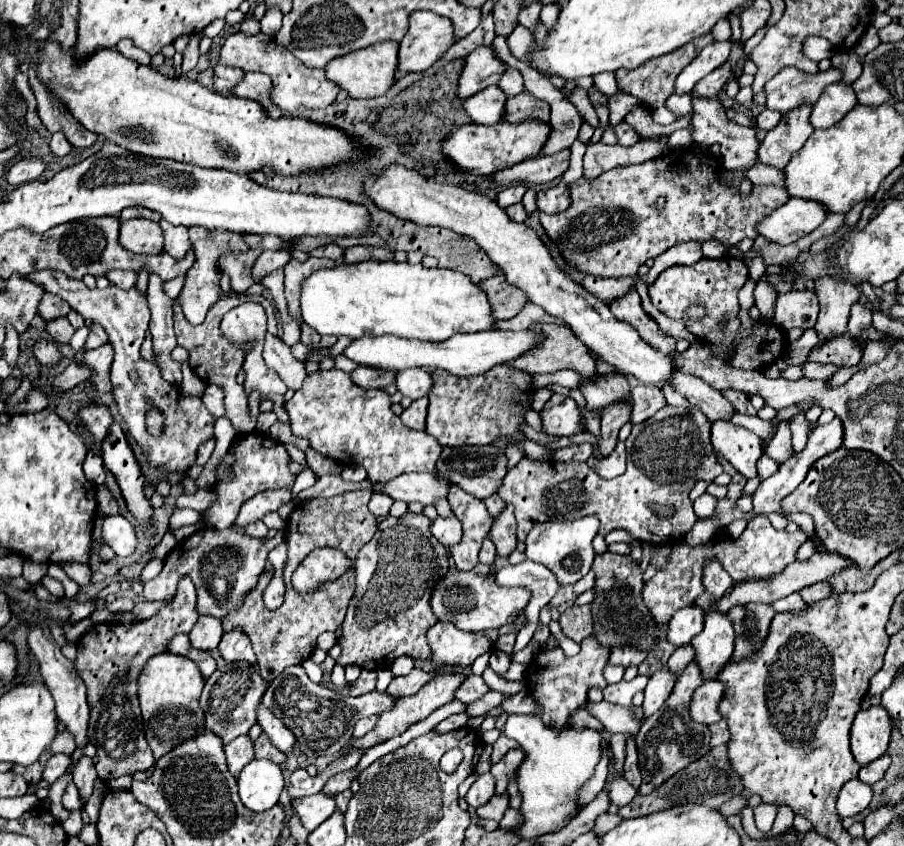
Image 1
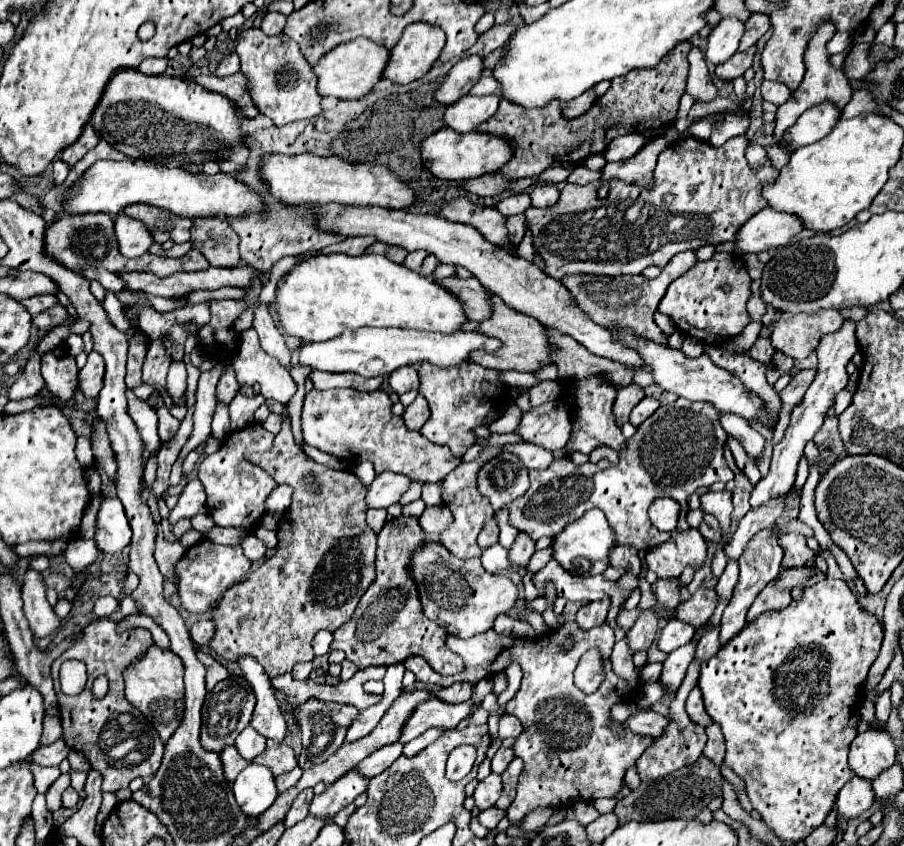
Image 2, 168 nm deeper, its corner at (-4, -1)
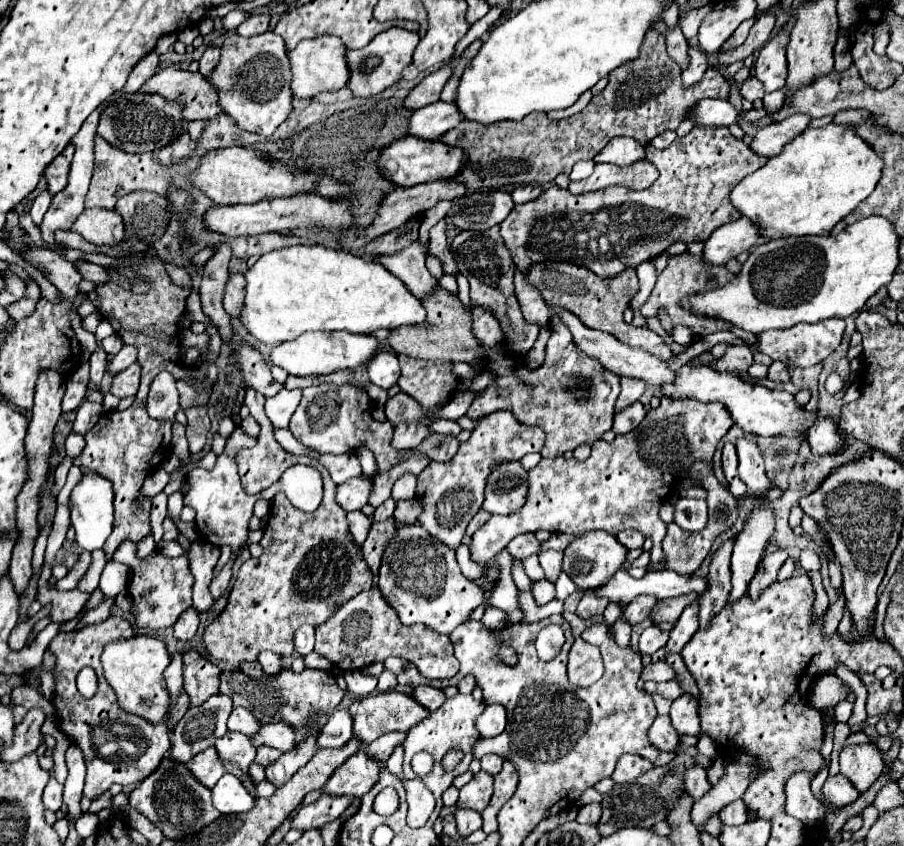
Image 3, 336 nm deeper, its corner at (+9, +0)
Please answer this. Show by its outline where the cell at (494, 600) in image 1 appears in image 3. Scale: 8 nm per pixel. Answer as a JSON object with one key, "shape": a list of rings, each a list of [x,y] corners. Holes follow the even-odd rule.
{"shape":[[[419,524],[399,526],[391,538],[379,574],[379,590],[385,600],[397,610],[403,624],[425,624],[439,634],[451,634],[461,622],[469,620],[471,612],[487,602],[485,590],[467,580],[457,564],[455,550],[429,536]]]}

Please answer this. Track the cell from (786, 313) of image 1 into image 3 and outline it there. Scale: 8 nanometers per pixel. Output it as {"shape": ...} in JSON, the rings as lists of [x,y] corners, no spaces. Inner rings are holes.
{"shape":[[[827,318],[825,322],[815,322],[815,324],[797,324],[791,326],[789,330],[767,330],[759,334],[759,350],[773,360],[785,362],[785,366],[813,366],[827,358],[841,342],[845,330],[845,322],[841,318]]]}

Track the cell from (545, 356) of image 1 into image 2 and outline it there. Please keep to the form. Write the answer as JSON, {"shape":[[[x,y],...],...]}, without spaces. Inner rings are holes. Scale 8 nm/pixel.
{"shape":[[[488,291],[492,297],[492,313],[488,319],[480,321],[478,325],[478,333],[482,331],[482,335],[490,335],[490,337],[498,337],[502,341],[502,347],[494,353],[488,353],[488,351],[472,351],[468,361],[470,363],[478,363],[482,367],[488,367],[488,369],[496,369],[496,371],[504,371],[504,369],[514,369],[514,371],[536,371],[544,365],[550,365],[552,363],[552,351],[548,347],[548,339],[546,339],[546,333],[544,333],[544,325],[538,323],[534,317],[528,317],[528,315],[522,315],[514,309],[510,309],[498,295],[494,295],[492,291]]]}

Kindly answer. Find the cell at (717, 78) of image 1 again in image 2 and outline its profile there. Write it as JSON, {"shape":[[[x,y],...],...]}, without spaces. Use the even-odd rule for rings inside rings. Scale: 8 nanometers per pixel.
{"shape":[[[752,45],[750,49],[742,51],[742,53],[740,53],[740,51],[734,53],[728,61],[716,65],[716,75],[718,75],[720,79],[736,79],[736,77],[744,75],[744,71],[752,67],[752,59],[754,59],[754,53],[756,53],[756,51],[758,51],[758,47]]]}

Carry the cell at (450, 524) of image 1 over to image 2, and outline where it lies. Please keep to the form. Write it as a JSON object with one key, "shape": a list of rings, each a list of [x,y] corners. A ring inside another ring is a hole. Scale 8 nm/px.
{"shape":[[[444,505],[426,507],[424,513],[418,517],[420,527],[426,531],[426,535],[440,535],[454,519],[450,515],[450,509]]]}

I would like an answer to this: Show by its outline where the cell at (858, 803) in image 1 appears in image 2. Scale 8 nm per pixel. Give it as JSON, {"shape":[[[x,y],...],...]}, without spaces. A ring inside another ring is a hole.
{"shape":[[[852,777],[838,793],[838,813],[846,819],[852,819],[866,811],[874,803],[874,791],[872,783],[862,777]]]}

